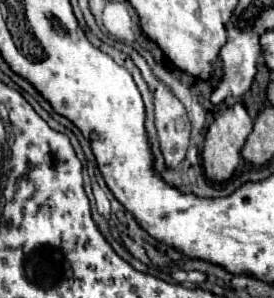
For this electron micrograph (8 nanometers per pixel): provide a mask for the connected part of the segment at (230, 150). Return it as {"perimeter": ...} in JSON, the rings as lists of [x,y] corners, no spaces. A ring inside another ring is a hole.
{"perimeter":[[[233,104],[215,118],[205,134],[205,146],[201,152],[203,170],[209,180],[225,182],[231,178],[251,128],[253,120],[249,118],[243,104]]]}

